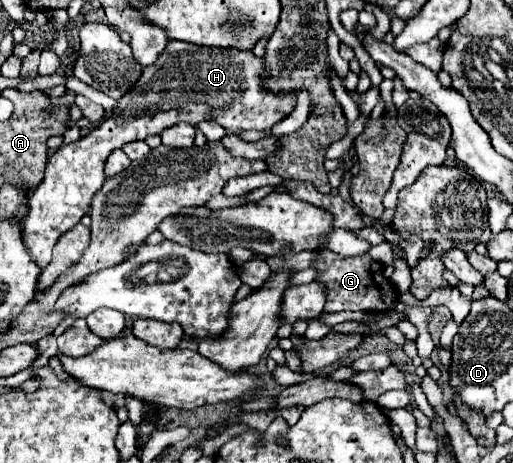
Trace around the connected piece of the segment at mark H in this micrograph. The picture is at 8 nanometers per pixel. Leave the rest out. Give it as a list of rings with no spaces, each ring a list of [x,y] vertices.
[[[170,41],[166,45],[166,51],[162,51],[162,55],[158,57],[158,61],[146,67],[140,81],[118,101],[118,109],[114,111],[110,119],[102,121],[96,129],[92,129],[86,137],[78,139],[76,143],[62,145],[60,149],[50,153],[44,181],[30,195],[28,215],[22,221],[22,239],[34,263],[40,269],[44,269],[52,259],[52,247],[56,245],[60,235],[72,229],[90,211],[90,201],[94,193],[100,191],[102,183],[106,181],[104,161],[114,149],[124,147],[128,141],[146,139],[148,135],[160,135],[164,129],[176,123],[198,125],[200,121],[210,119],[222,125],[228,133],[238,133],[240,129],[270,129],[274,123],[284,119],[292,111],[296,97],[294,95],[278,97],[278,95],[270,95],[262,91],[260,79],[258,79],[260,73],[262,73],[262,59],[254,57],[252,51],[234,51],[234,49],[222,51],[212,47],[198,47],[184,41]]]

